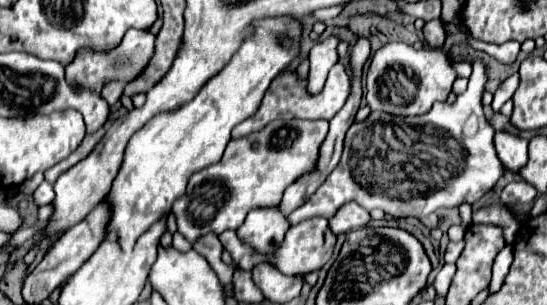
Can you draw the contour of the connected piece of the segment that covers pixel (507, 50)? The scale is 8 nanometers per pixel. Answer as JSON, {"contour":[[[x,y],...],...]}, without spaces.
{"contour":[[[470,38],[470,42],[472,42],[472,46],[474,46],[474,50],[482,50],[482,52],[486,52],[486,54],[490,54],[490,56],[494,56],[498,62],[502,62],[502,64],[512,64],[512,62],[516,62],[516,56],[518,56],[518,52],[520,52],[520,44],[516,44],[516,42],[506,42],[506,44],[502,44],[502,46],[496,46],[496,44],[482,44],[482,42],[474,42],[474,38]]]}

